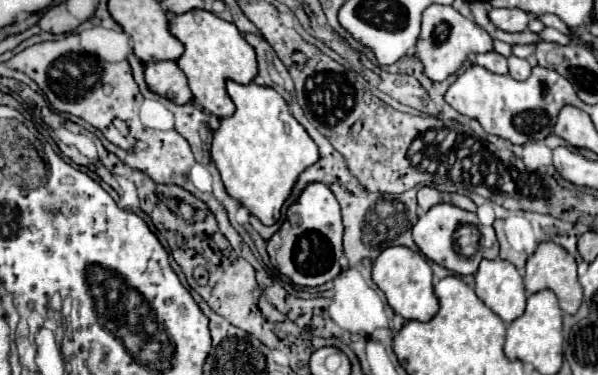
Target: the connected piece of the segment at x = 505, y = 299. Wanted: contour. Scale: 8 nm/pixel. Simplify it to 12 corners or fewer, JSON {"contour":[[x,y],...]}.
{"contour":[[483,260],[475,292],[505,324],[525,312],[517,268]]}

